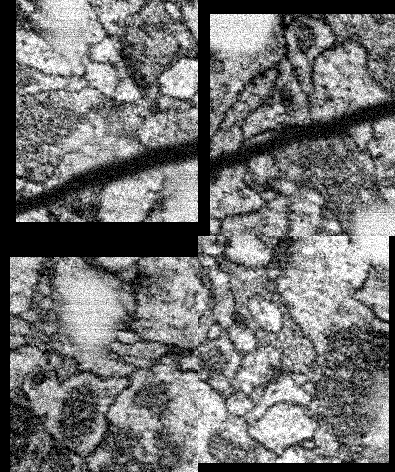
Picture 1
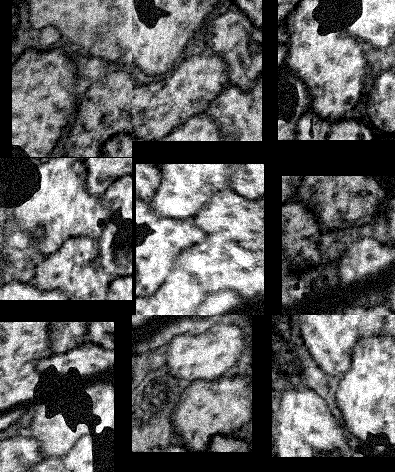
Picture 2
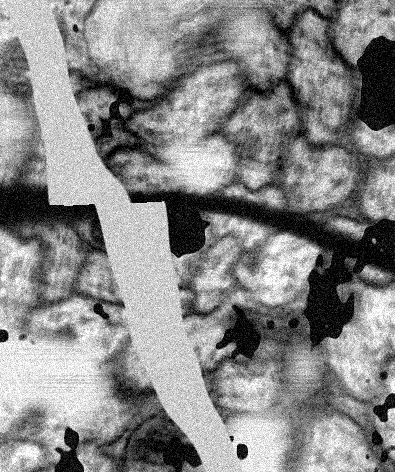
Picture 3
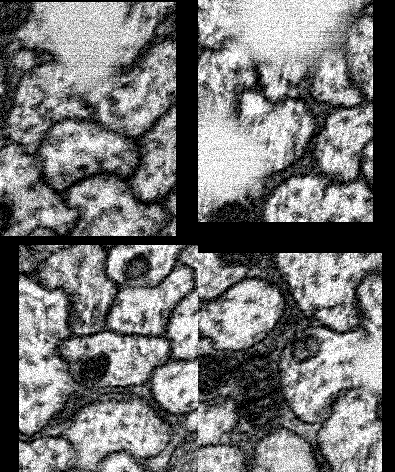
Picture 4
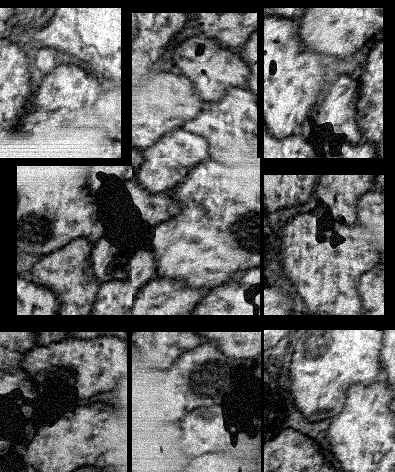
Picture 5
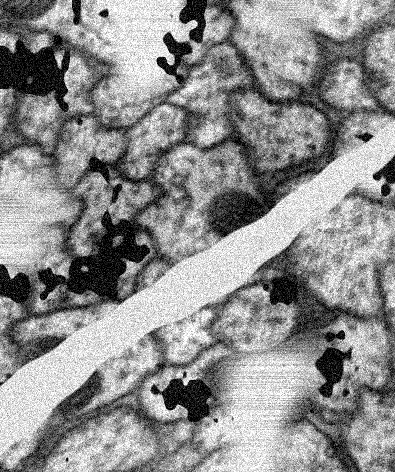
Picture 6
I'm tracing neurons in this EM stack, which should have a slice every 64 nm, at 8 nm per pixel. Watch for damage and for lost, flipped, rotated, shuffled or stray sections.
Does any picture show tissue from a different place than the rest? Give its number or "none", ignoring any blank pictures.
1

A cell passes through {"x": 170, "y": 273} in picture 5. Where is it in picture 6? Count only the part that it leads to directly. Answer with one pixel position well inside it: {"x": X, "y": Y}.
{"x": 210, "y": 203}

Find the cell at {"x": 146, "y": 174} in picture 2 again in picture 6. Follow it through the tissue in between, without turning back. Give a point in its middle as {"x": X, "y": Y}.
{"x": 81, "y": 145}

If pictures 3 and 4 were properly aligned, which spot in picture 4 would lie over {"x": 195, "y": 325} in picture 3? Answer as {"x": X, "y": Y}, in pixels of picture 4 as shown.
{"x": 181, "y": 370}

